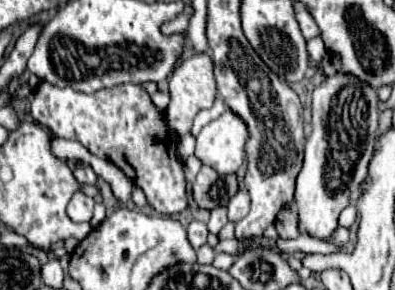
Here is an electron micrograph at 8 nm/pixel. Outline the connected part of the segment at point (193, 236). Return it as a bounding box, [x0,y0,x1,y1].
[188,222,208,250]

